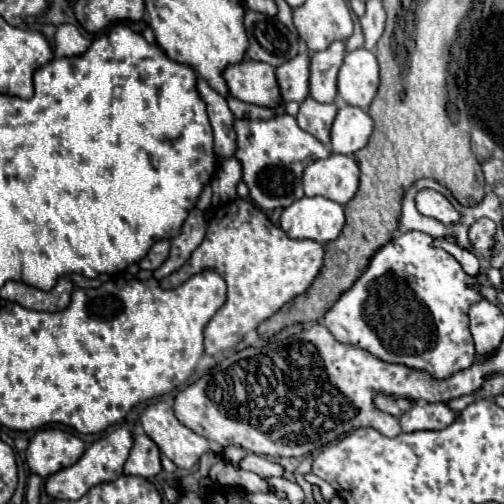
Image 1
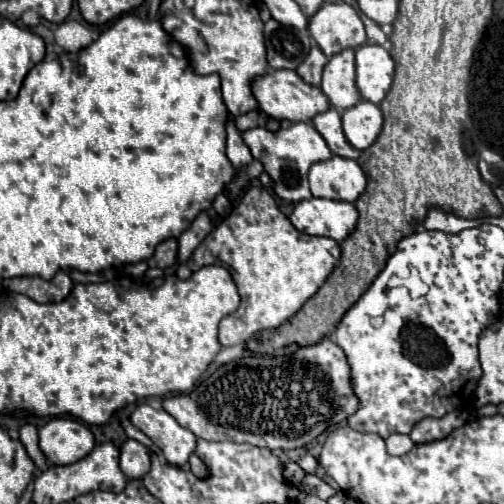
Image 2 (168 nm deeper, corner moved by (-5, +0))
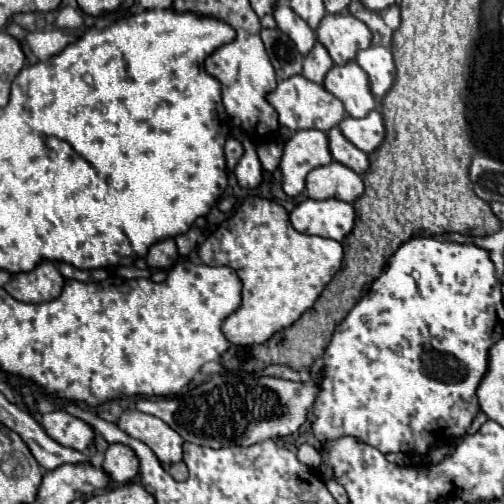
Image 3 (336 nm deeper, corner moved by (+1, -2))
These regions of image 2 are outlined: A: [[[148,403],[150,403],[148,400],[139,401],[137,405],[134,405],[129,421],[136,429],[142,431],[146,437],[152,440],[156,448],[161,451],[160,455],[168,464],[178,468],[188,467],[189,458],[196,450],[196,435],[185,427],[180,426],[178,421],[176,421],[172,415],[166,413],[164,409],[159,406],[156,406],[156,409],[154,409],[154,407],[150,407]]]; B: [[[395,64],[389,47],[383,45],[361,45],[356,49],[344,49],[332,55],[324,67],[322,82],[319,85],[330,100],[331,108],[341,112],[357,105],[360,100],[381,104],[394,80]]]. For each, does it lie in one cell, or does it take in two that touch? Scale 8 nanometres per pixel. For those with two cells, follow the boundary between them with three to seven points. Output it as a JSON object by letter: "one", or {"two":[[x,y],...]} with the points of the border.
{"A":"one","B":{"two":[[355,49],[354,83],[362,99]]}}

